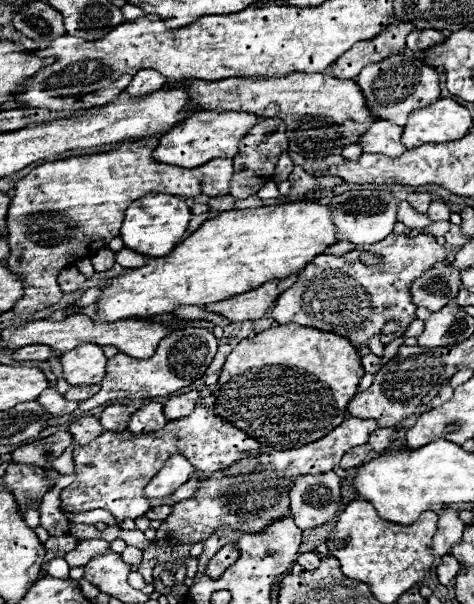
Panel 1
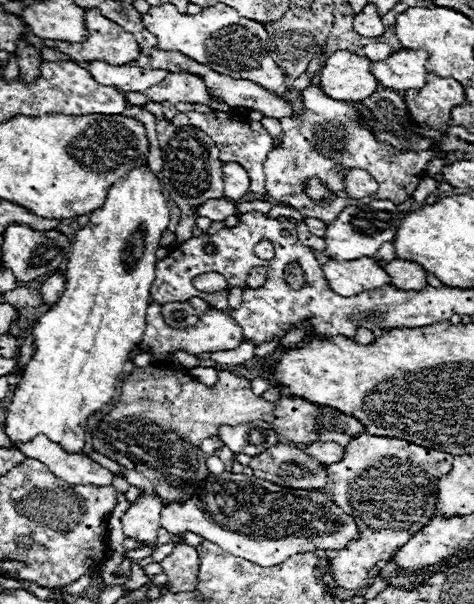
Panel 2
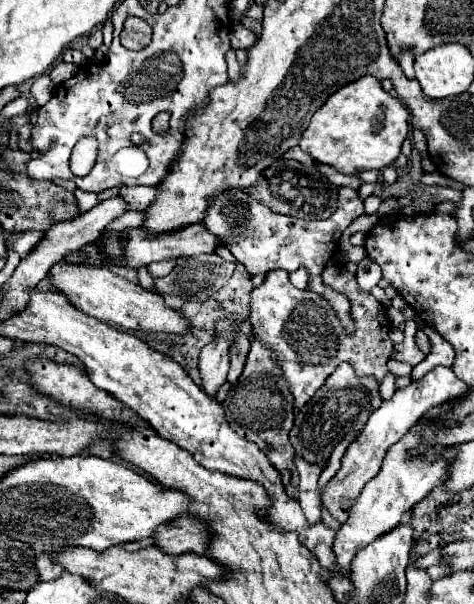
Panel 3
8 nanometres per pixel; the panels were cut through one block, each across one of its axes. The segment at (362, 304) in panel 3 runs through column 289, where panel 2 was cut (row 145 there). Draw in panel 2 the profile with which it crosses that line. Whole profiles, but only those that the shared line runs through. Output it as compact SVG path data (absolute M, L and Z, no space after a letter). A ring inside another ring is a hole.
M310 86L310 88L306 88L306 90L304 90L304 96L302 96L302 98L304 98L304 112L302 112L302 114L300 114L298 118L294 118L294 116L292 116L292 118L286 118L286 122L282 122L282 136L284 136L284 138L280 138L280 146L274 146L274 148L272 148L270 152L268 152L268 158L266 158L266 164L264 164L264 174L266 174L266 192L268 192L268 196L270 196L270 198L274 198L276 202L280 202L282 206L292 206L292 208L296 208L296 210L298 210L298 212L300 212L302 216L310 216L310 218L318 218L318 220L322 220L324 224L330 224L330 222L334 222L334 220L336 220L336 216L338 216L338 214L342 212L342 208L346 208L346 206L352 206L352 204L370 204L370 198L372 198L372 200L394 200L396 204L400 204L400 202L404 202L404 200L408 200L408 198L412 196L412 192L416 190L416 186L418 186L418 182L422 180L422 176L424 176L424 170L426 170L426 164L428 164L428 160L430 160L430 158L434 156L434 152L430 152L430 150L428 150L428 152L418 152L418 154L416 154L416 152L396 152L394 148L390 148L390 146L384 146L384 144L380 144L380 142L376 142L376 138L374 138L374 134L372 134L372 132L370 132L368 128L364 128L364 126L362 126L362 124L358 122L358 118L360 118L360 116L358 116L358 110L356 110L356 108L354 108L352 104L346 104L346 102L340 102L340 100L330 100L330 98L328 98L328 96L326 96L326 94L324 94L324 92L322 92L322 90L318 88L318 86ZM334 164L342 164L342 166L346 166L346 168L362 168L362 170L366 170L366 172L368 172L370 176L374 176L374 180L378 182L378 192L376 192L376 194L372 194L370 198L362 198L362 200L358 200L358 202L356 202L356 200L350 200L350 198L348 198L348 196L344 194L344 182L342 182L344 178L342 178L342 176L340 176L340 172L338 172L338 170L334 168ZM310 178L318 178L318 180L322 180L322 184L326 184L326 188L328 188L328 190L330 190L330 192L334 194L334 198L332 198L332 200L326 200L326 202L314 202L314 200L310 200L310 196L306 196L306 192L304 192L304 182L306 182L306 180L310 180Z

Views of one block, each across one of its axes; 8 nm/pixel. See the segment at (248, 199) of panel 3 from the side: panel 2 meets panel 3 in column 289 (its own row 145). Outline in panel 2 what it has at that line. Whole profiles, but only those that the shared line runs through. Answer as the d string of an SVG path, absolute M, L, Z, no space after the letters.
M189 111L186 113L176 114L171 120L175 126L192 125L196 128L202 128L202 132L206 132L214 144L220 150L220 160L222 162L238 162L248 170L250 176L250 190L254 190L256 194L266 194L264 190L264 162L268 156L268 150L272 146L272 136L266 132L266 128L260 122L250 120L248 116L238 116L238 114L224 114L224 112L212 111L208 114L197 111Z

